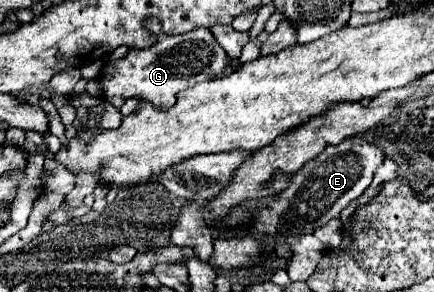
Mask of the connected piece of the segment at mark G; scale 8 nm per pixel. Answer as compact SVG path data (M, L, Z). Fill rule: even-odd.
M193 29L189 33L183 35L159 35L159 41L147 49L129 49L127 55L123 59L111 61L103 67L101 71L101 85L103 85L103 97L115 105L117 109L131 97L143 99L153 103L155 107L173 107L177 101L177 93L183 89L189 89L193 85L197 85L199 81L207 81L213 77L219 77L223 73L223 69L229 65L229 57L223 51L223 47L217 43L217 39L213 37L211 29Z

